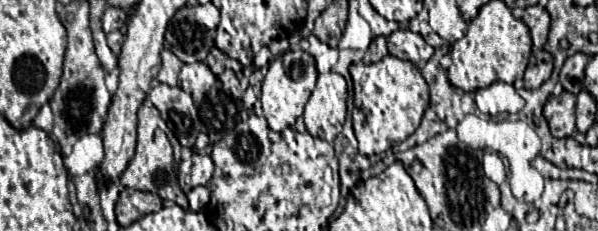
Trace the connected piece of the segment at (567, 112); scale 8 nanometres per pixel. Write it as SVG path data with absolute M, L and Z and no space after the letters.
M563 92L553 98L553 114L547 118L547 124L557 138L565 138L575 132L575 96L571 92Z

